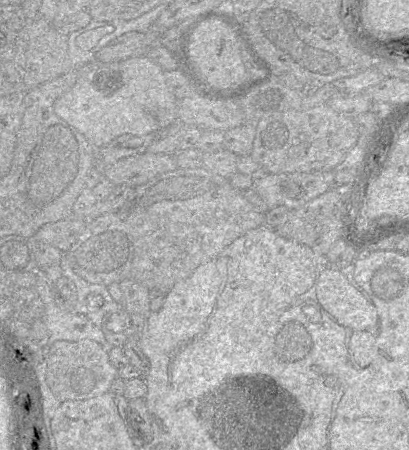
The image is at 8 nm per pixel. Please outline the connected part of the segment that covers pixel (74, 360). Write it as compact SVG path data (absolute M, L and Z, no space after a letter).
M90 339L77 342L56 341L49 349L47 363L47 383L54 396L61 402L86 400L108 391L118 377L118 369L109 360L106 349Z

